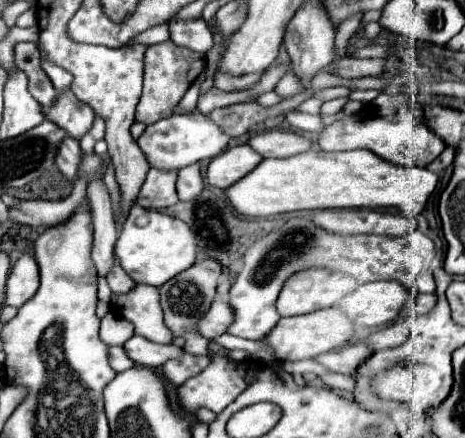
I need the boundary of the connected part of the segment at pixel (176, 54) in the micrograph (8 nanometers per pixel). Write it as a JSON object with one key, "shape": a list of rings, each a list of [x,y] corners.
{"shape":[[[164,41],[158,45],[150,45],[146,51],[146,67],[144,67],[144,91],[140,103],[136,107],[136,121],[152,125],[164,117],[172,115],[174,105],[184,97],[194,79],[204,71],[206,55],[194,53],[186,47],[178,47],[172,41]]]}

